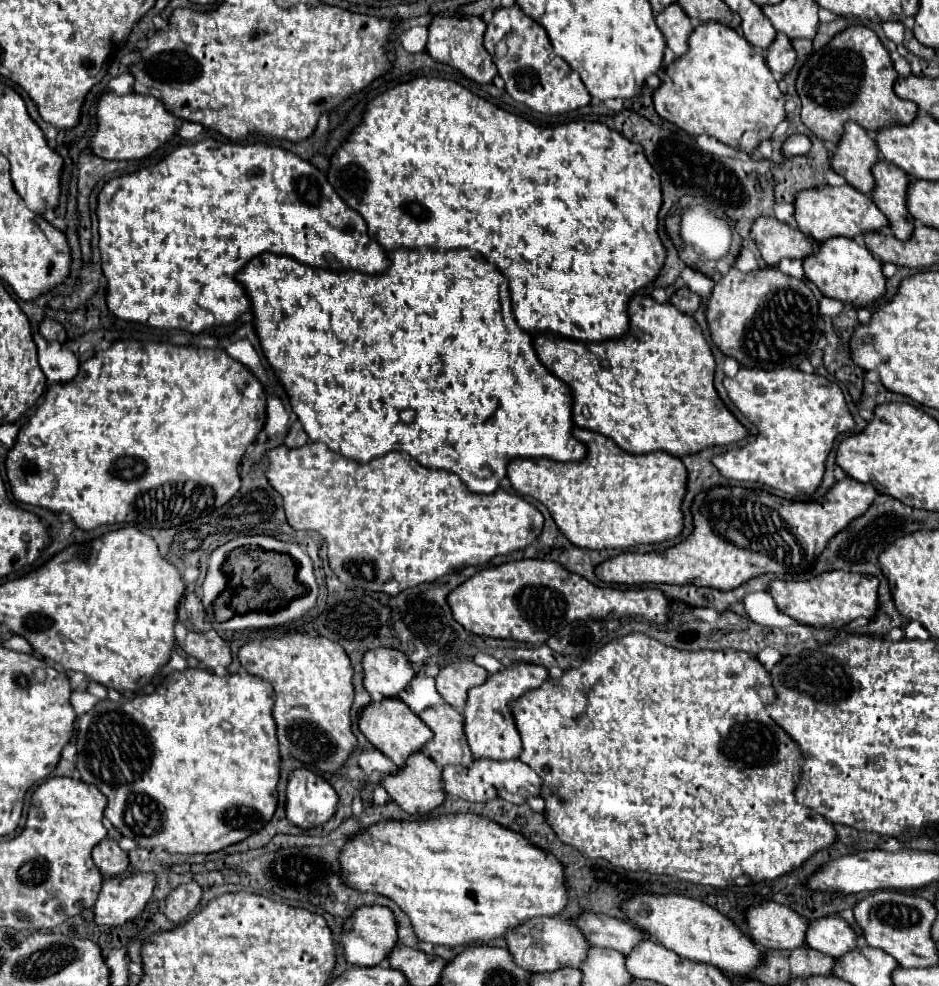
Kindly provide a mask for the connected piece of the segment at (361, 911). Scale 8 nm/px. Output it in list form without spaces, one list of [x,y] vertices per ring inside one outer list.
[[[362,906],[358,908],[344,924],[342,948],[346,960],[354,966],[378,966],[380,962],[388,960],[390,952],[398,946],[398,922],[390,908],[384,906]]]

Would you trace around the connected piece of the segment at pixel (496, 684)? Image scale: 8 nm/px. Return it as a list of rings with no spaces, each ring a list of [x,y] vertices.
[[[518,664],[506,668],[498,674],[490,674],[488,680],[468,690],[466,714],[464,714],[464,732],[470,744],[474,758],[482,760],[514,760],[522,754],[522,740],[518,736],[518,728],[514,724],[514,716],[510,712],[510,704],[524,696],[526,692],[540,688],[548,680],[548,670],[534,664]]]

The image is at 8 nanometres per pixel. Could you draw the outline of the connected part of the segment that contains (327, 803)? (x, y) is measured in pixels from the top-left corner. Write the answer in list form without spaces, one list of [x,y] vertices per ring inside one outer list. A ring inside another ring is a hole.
[[[298,768],[290,776],[286,794],[286,816],[298,828],[314,828],[328,822],[338,808],[336,790],[312,770]]]

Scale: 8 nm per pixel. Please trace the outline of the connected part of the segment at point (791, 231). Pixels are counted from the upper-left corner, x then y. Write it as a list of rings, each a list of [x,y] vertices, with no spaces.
[[[758,218],[752,226],[752,236],[768,266],[778,266],[784,258],[804,260],[814,254],[812,242],[800,230],[776,218]]]

